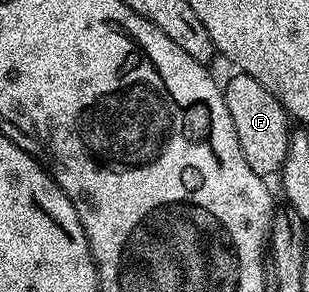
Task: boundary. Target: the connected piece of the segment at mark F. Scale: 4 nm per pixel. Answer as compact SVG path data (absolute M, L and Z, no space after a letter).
M235 71L234 77L224 84L224 95L228 114L232 114L232 126L236 126L236 138L240 142L240 150L244 154L244 162L260 177L281 173L282 164L288 155L288 142L292 131L292 120L286 107L280 103L256 78L246 72Z

